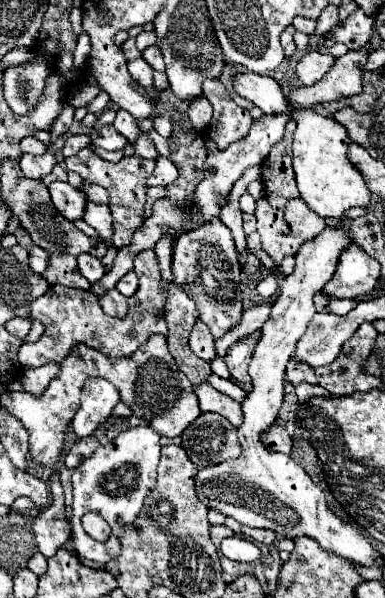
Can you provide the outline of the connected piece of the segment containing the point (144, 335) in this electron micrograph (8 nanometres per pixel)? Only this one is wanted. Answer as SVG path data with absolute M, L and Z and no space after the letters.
M145 250L135 258L135 274L139 276L139 290L129 298L129 314L125 320L109 318L91 290L77 290L67 286L51 286L45 296L37 298L31 306L31 316L45 326L45 334L37 342L25 342L19 350L19 362L25 368L37 368L47 362L61 362L77 344L85 344L103 352L109 358L131 356L151 334L167 334L165 326L165 300L167 286L161 284L161 272L153 250Z

